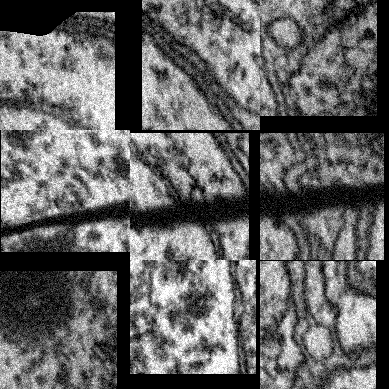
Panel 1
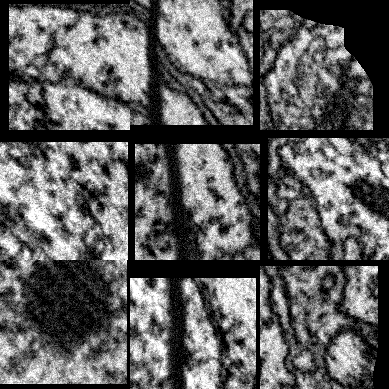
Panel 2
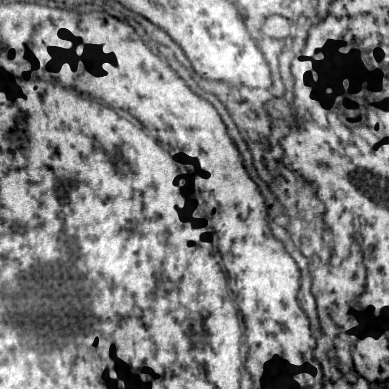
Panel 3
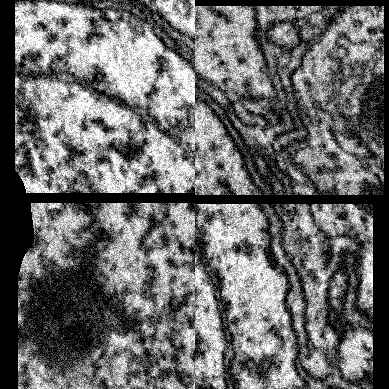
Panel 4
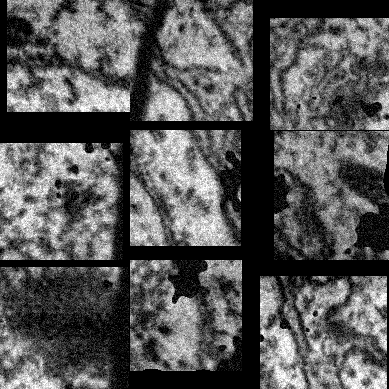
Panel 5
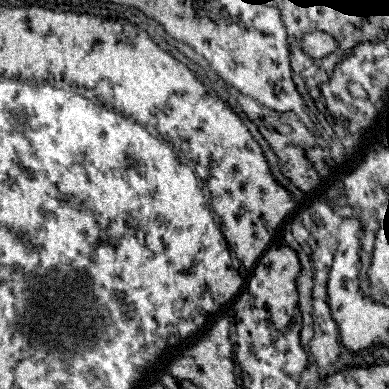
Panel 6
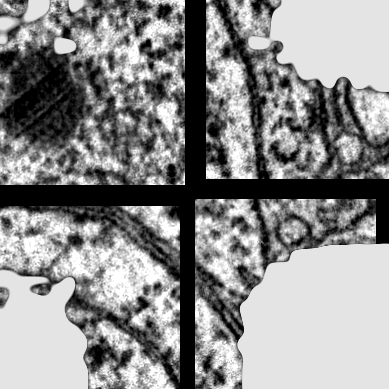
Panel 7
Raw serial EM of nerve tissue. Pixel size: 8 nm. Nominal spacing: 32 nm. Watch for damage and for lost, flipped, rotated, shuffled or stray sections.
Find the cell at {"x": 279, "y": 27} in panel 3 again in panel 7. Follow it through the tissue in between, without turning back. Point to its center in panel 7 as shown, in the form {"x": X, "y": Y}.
{"x": 293, "y": 231}

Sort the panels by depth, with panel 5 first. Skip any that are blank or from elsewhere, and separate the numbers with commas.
5, 3, 2, 4, 1, 6, 7

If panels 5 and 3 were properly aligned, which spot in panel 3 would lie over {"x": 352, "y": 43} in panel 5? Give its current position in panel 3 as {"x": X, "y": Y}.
{"x": 352, "y": 27}

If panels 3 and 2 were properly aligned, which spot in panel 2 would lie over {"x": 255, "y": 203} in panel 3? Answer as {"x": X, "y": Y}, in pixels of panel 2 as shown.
{"x": 235, "y": 218}

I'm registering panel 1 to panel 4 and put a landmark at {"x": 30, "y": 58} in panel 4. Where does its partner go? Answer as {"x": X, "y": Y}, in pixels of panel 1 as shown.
{"x": 4, "y": 86}

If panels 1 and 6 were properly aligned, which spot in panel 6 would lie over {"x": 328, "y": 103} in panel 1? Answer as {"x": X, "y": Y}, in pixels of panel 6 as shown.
{"x": 359, "y": 111}

